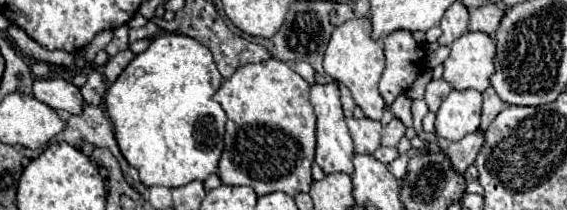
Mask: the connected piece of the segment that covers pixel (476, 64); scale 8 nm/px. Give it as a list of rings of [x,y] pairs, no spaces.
[[[467,32],[451,44],[451,54],[443,62],[443,66],[445,66],[443,78],[447,82],[451,82],[455,90],[475,88],[475,90],[483,92],[485,88],[489,88],[489,84],[491,84],[489,80],[495,74],[495,40],[491,36],[487,36],[485,32]]]

